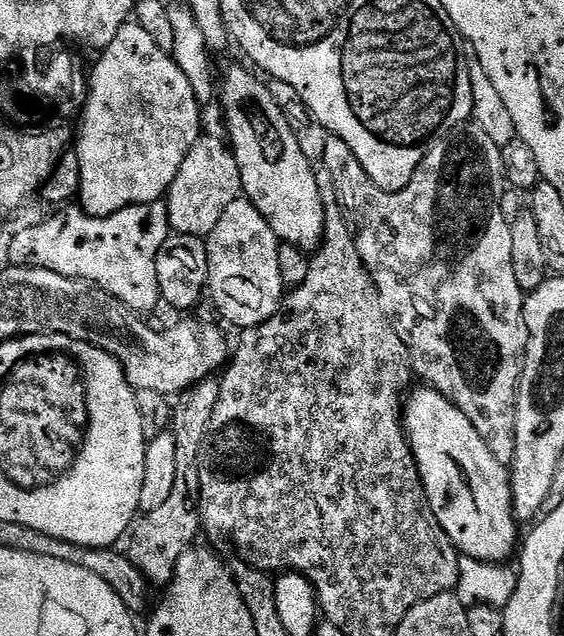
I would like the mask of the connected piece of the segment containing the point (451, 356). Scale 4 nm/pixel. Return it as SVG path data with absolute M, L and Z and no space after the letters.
M474 129L473 134L461 134L453 132L448 136L441 136L426 149L425 158L417 166L417 170L411 176L407 188L402 190L380 190L366 178L363 168L357 162L355 152L343 144L343 140L332 136L327 140L327 148L323 155L323 166L330 174L339 179L340 189L343 191L344 201L347 203L348 213L351 215L352 225L355 227L357 239L357 251L365 265L365 271L371 276L371 280L377 289L379 304L383 312L389 317L389 325L403 340L403 344L409 349L412 369L421 377L422 383L428 384L437 390L445 398L450 398L475 424L475 432L483 436L483 444L499 460L504 467L512 465L515 456L515 420L517 419L517 385L521 382L521 363L525 353L525 299L526 291L519 288L519 280L515 280L515 268L511 268L511 226L503 222L500 211L500 198L503 191L503 173L501 167L502 147L497 146L487 132Z

